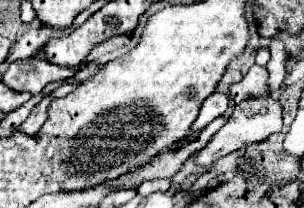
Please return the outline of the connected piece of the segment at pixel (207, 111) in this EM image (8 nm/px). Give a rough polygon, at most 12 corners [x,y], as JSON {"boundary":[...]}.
{"boundary":[[219,91],[203,103],[191,125],[191,135],[199,133],[229,107],[229,97]]}

